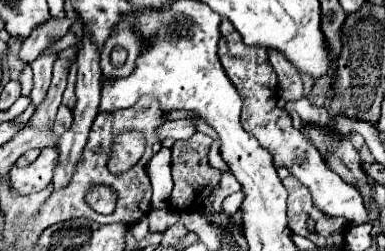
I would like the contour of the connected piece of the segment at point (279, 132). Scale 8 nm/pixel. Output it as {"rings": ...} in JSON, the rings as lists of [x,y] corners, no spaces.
{"rings":[[[221,19],[219,25],[221,39],[219,39],[219,61],[225,69],[225,75],[229,81],[235,85],[243,99],[243,111],[241,111],[241,125],[247,133],[251,133],[263,149],[267,149],[273,159],[275,167],[287,167],[291,175],[295,175],[313,195],[313,203],[327,215],[333,217],[345,217],[349,225],[363,225],[369,221],[367,209],[363,207],[361,195],[355,187],[347,185],[337,173],[333,173],[317,147],[303,135],[303,131],[295,129],[291,125],[291,119],[287,111],[277,107],[277,75],[267,61],[267,51],[265,47],[257,45],[245,45],[241,43],[241,35],[233,31],[233,25],[229,19]]]}

